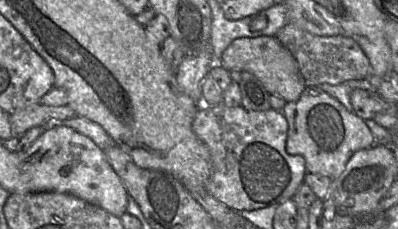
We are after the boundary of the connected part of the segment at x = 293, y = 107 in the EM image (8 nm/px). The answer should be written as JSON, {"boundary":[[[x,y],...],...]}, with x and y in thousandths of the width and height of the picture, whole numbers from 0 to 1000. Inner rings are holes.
{"boundary":[[[769,376],[754,424],[721,445],[706,489],[724,533],[716,659],[729,677],[756,677],[774,755],[844,777],[894,659],[942,629],[917,524],[872,480],[802,376]]]}

